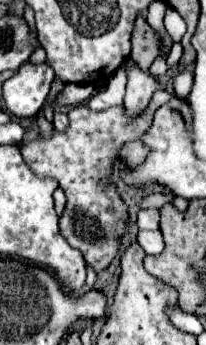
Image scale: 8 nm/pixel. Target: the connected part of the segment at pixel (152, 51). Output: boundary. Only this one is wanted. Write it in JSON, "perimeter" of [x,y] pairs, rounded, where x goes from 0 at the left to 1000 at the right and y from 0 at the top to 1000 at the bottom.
{"perimeter":[[[680,46],[660,58],[660,81],[641,93],[641,157],[631,157],[631,168],[650,180],[670,180],[670,191],[709,209],[728,197],[728,186],[748,180],[748,168],[767,162],[767,139],[777,139],[767,110],[738,99],[728,75]]]}

